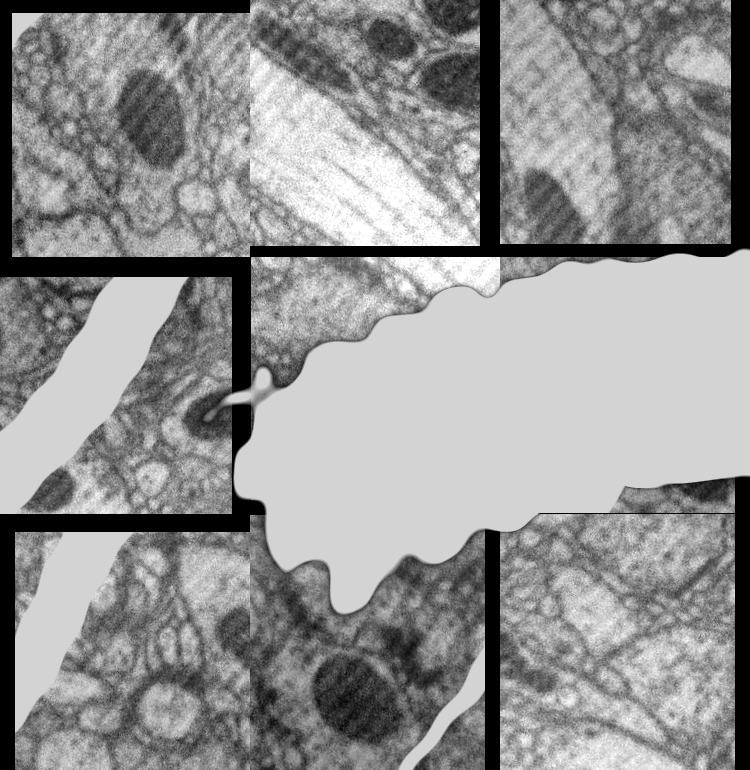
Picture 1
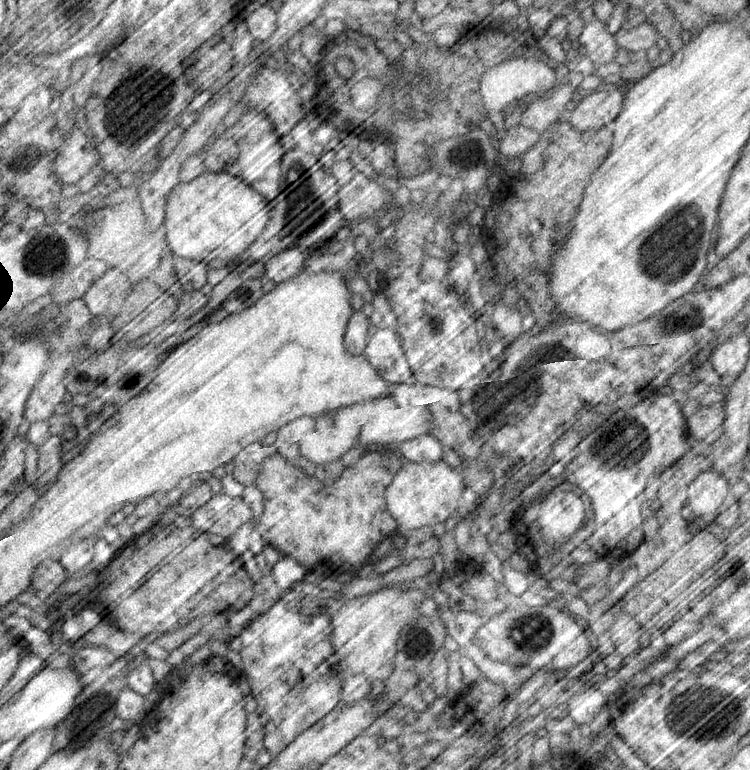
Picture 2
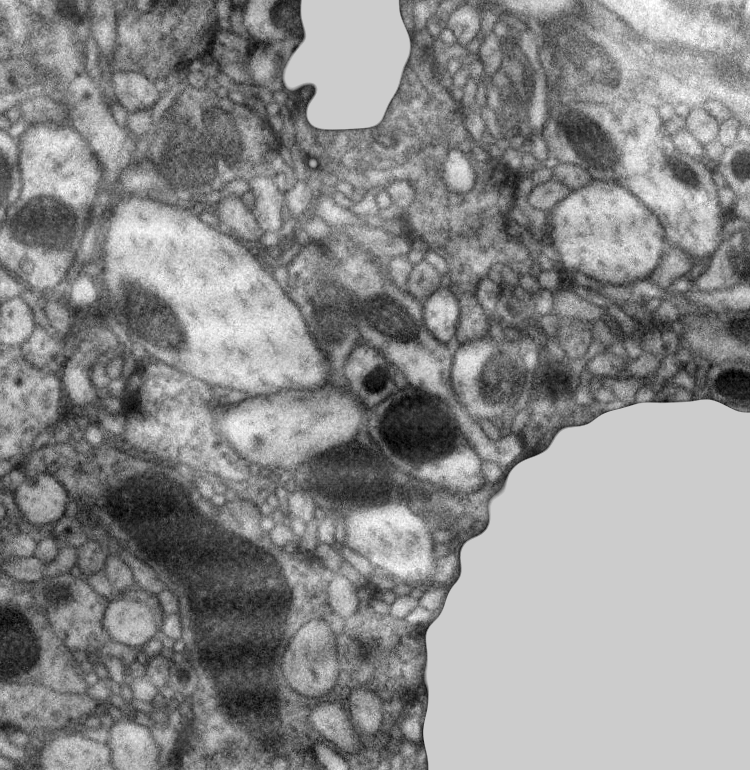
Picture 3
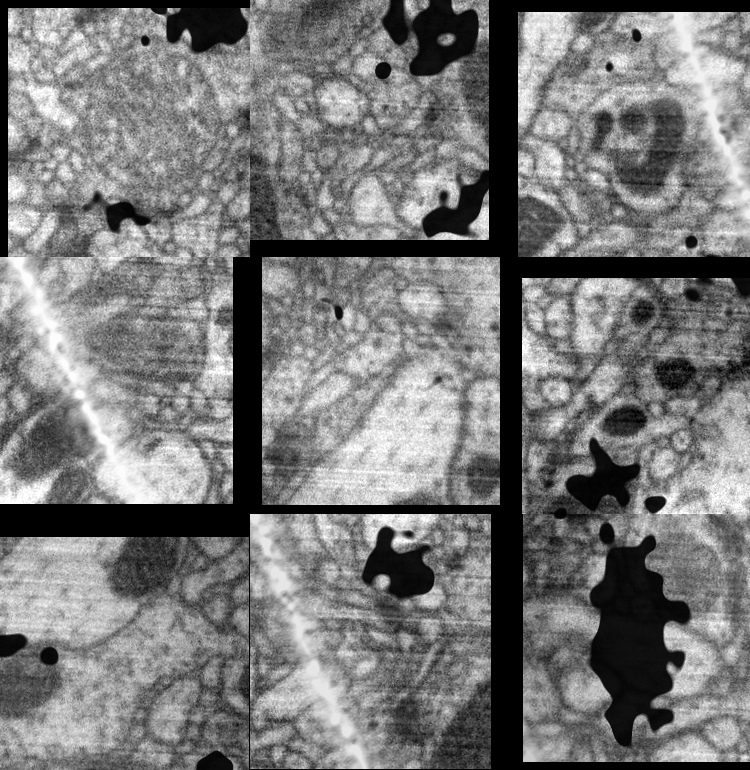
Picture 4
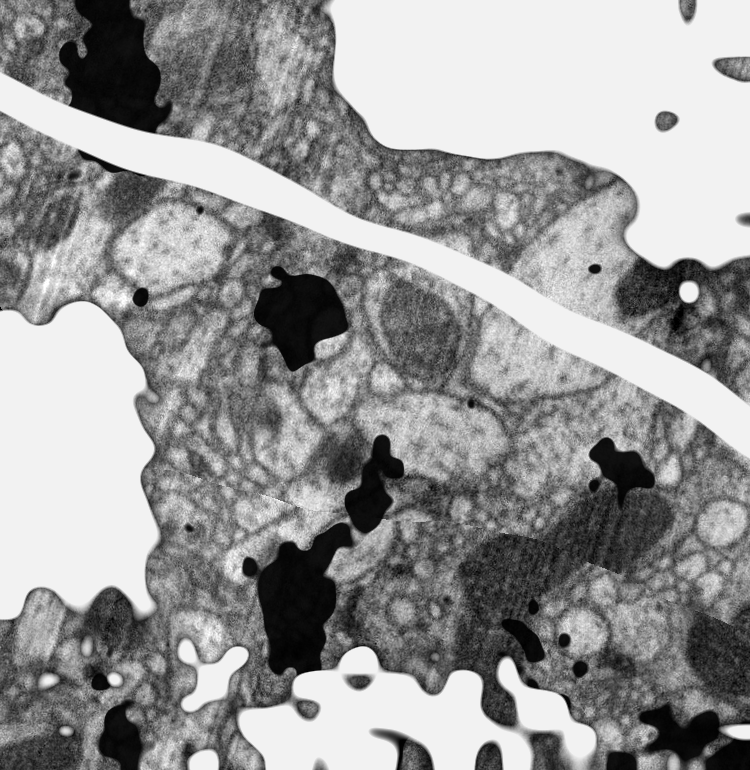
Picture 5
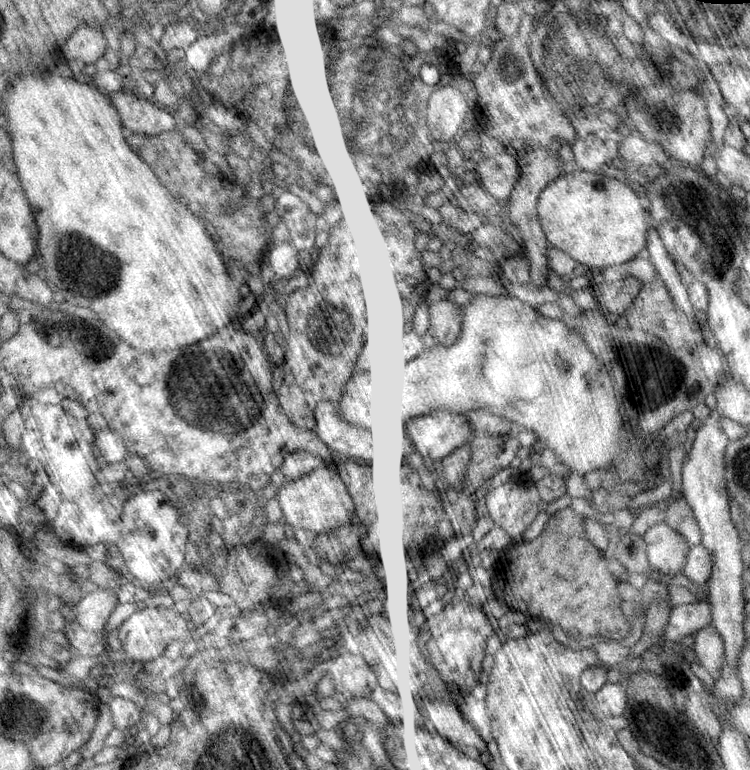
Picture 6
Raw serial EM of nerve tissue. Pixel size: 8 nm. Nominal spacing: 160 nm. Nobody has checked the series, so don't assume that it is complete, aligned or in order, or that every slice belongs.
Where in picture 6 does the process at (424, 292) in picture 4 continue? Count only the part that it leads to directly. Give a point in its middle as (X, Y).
(88, 46)

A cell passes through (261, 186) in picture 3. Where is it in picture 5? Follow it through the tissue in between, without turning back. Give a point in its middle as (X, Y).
(507, 210)

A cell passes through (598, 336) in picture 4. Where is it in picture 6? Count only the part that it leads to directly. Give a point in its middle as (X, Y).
(665, 549)

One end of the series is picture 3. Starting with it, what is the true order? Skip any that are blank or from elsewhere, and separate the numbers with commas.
3, 5, 4, 6, 2, 1

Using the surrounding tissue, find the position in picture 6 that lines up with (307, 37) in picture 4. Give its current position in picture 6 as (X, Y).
(164, 563)

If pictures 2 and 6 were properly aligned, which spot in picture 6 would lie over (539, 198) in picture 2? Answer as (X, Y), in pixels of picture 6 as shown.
(217, 206)

